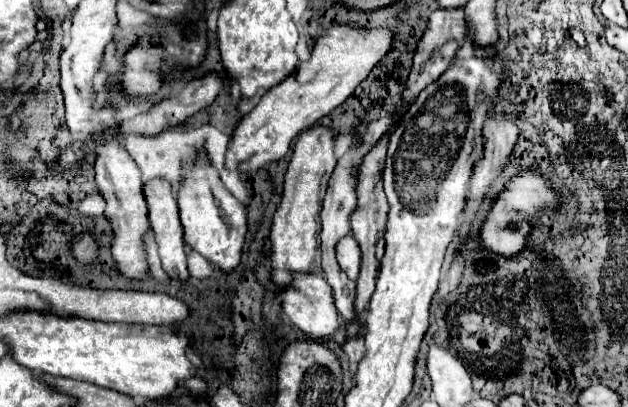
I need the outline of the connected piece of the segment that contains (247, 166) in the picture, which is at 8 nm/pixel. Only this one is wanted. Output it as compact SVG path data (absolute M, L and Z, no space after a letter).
M331 24L321 36L307 62L299 62L299 68L285 78L275 90L269 90L261 102L241 120L229 142L225 166L231 170L253 172L263 168L271 160L281 160L293 142L293 138L311 128L333 108L343 104L353 90L369 76L391 50L397 38L393 28L355 28L349 24Z

